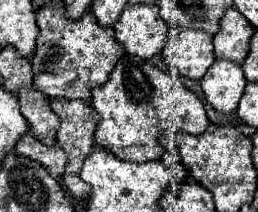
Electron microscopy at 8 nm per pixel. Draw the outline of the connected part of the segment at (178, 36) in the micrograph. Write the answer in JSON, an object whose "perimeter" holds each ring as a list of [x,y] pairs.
{"perimeter":[[[172,26],[161,57],[165,65],[176,68],[180,76],[200,80],[216,60],[212,36],[204,30]]]}

